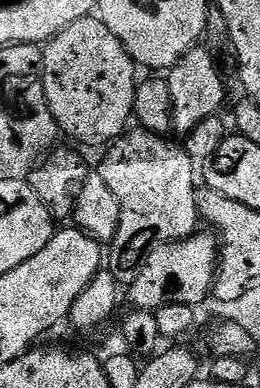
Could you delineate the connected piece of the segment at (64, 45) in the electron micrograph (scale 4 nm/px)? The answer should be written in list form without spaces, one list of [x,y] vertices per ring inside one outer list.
[[[90,16],[83,20],[75,20],[63,32],[51,39],[43,50],[43,88],[47,96],[47,104],[51,108],[51,116],[55,116],[58,127],[65,130],[73,138],[81,142],[112,143],[126,133],[127,127],[133,118],[135,92],[139,81],[139,67],[133,57],[123,48],[123,44],[102,24],[100,17]]]

